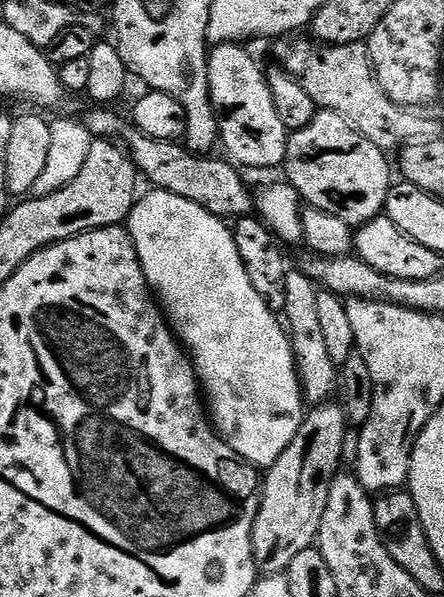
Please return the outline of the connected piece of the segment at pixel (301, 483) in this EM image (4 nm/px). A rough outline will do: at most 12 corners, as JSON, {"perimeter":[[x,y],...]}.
{"perimeter":[[319,402],[261,480],[255,567],[319,539],[349,423]]}

